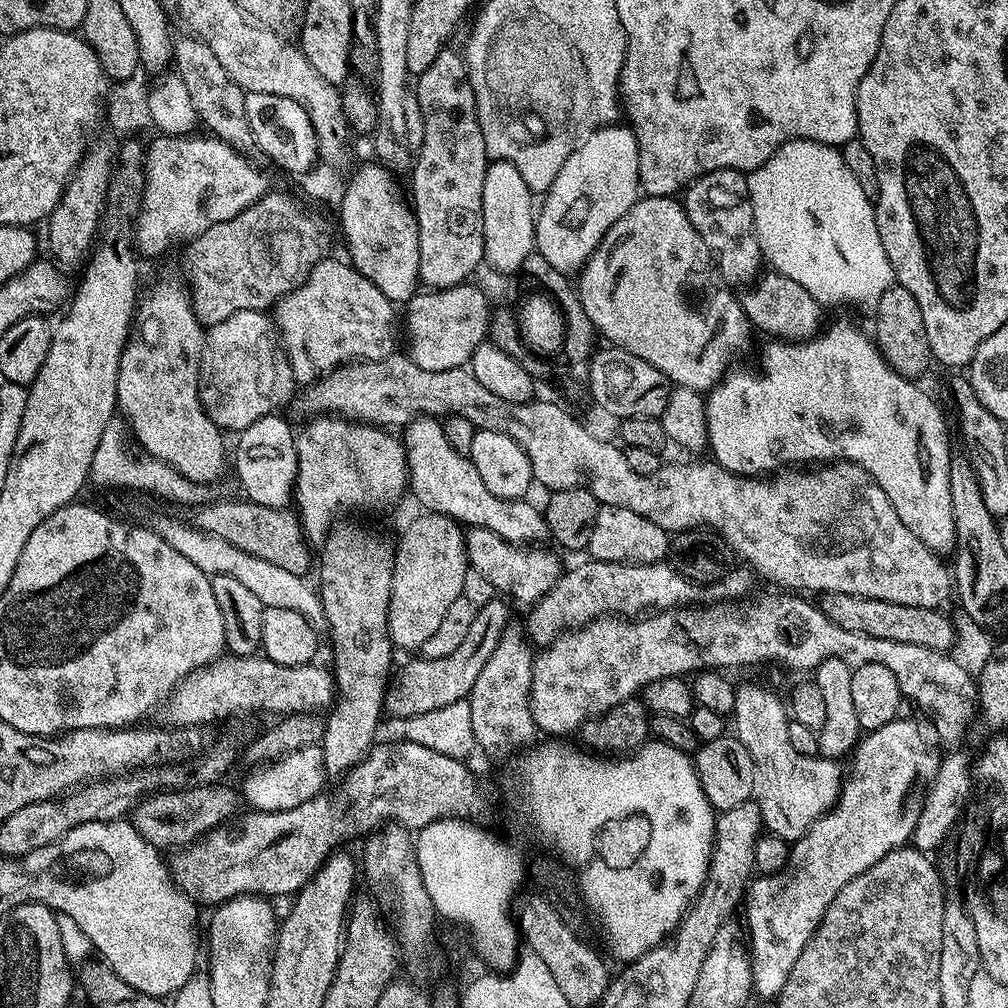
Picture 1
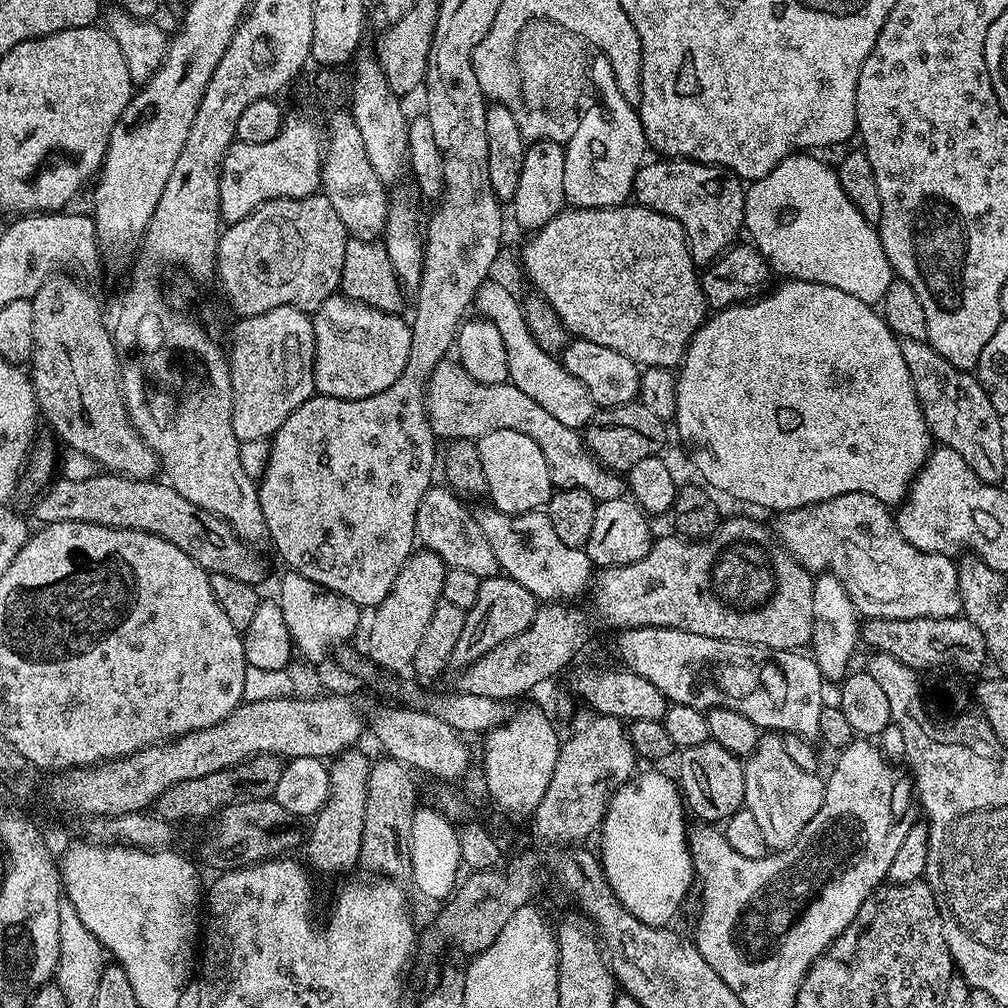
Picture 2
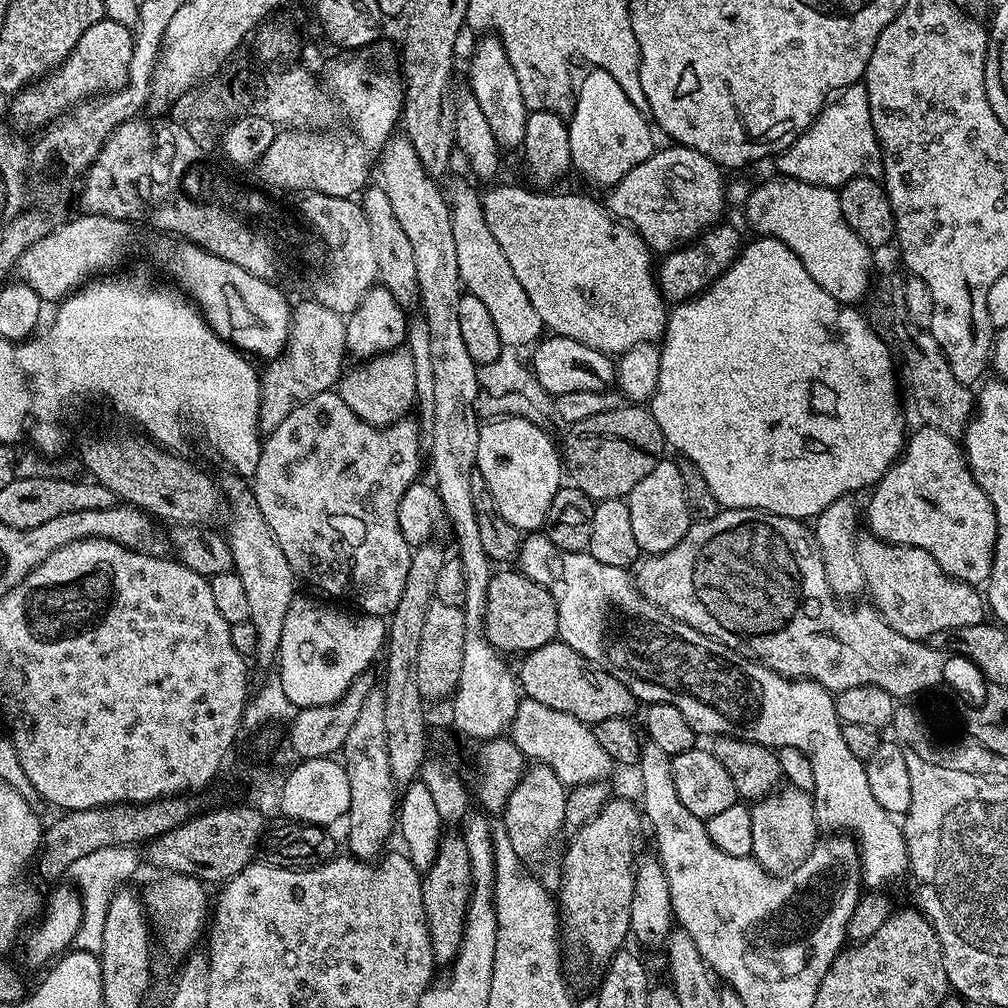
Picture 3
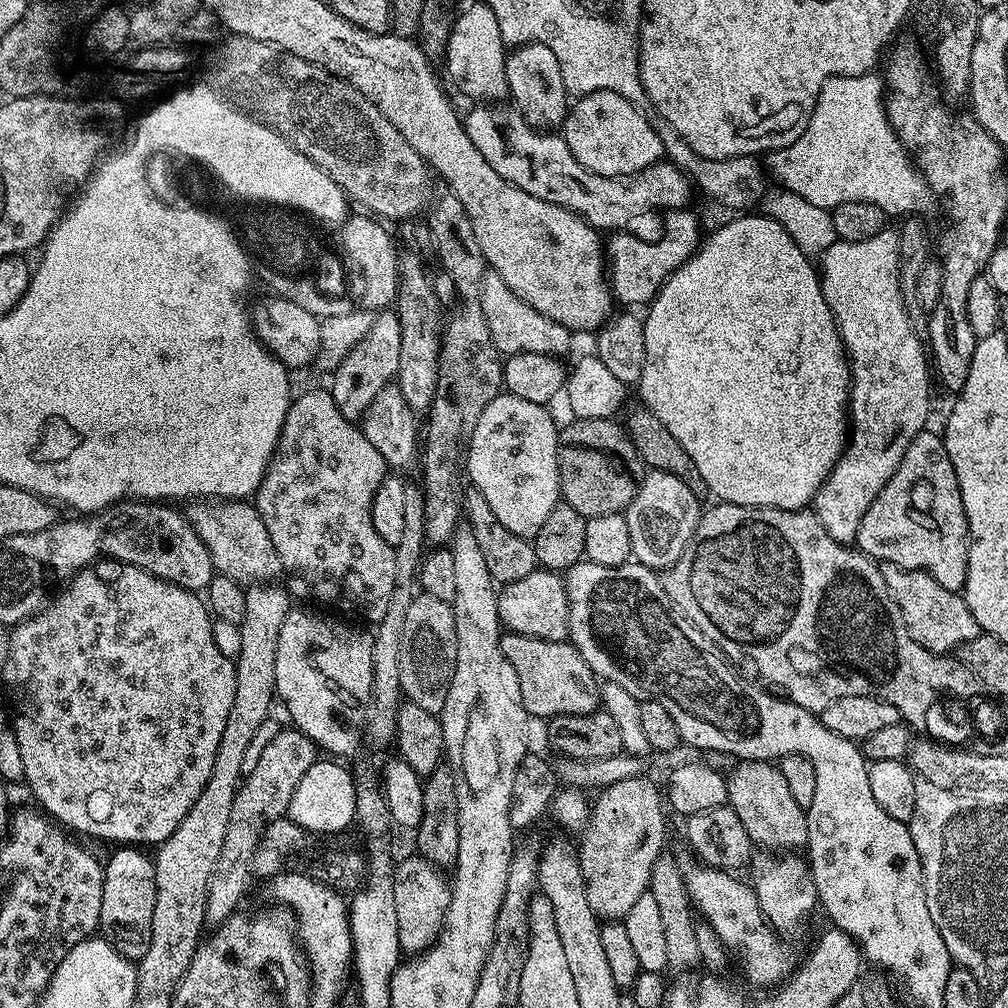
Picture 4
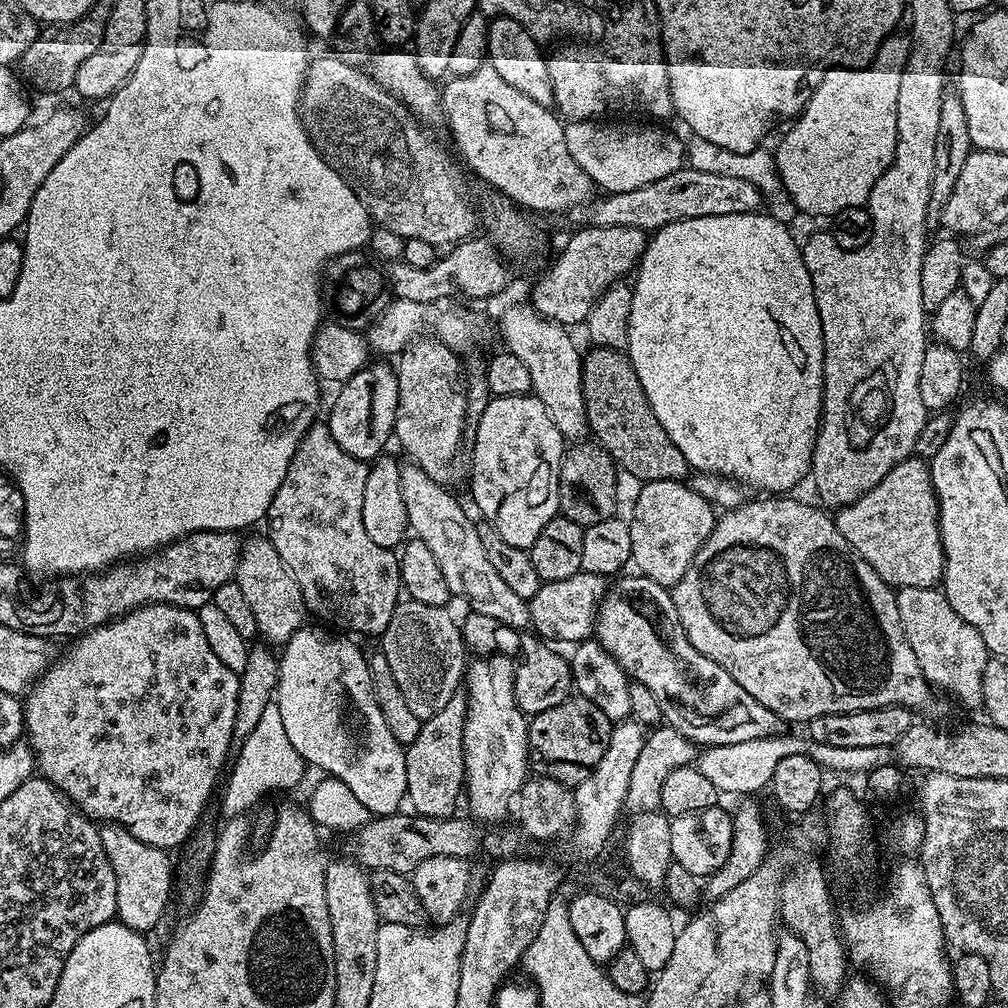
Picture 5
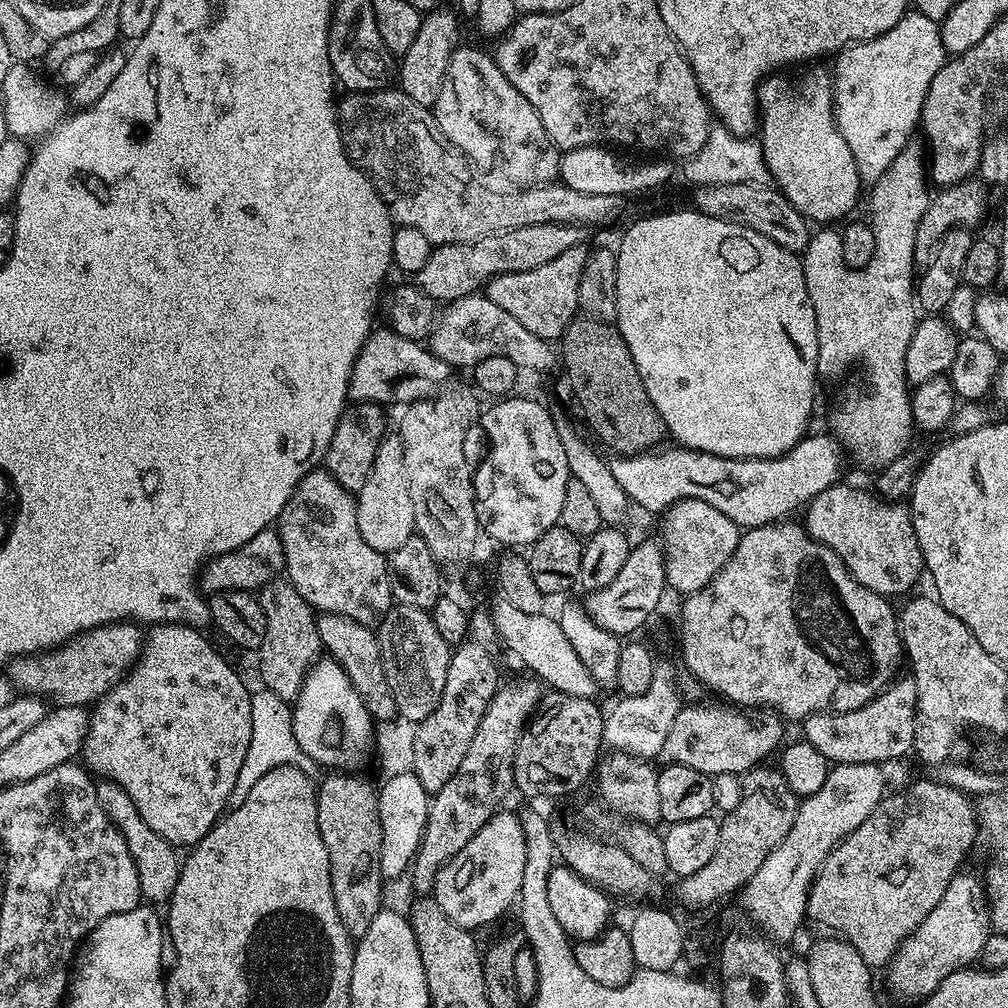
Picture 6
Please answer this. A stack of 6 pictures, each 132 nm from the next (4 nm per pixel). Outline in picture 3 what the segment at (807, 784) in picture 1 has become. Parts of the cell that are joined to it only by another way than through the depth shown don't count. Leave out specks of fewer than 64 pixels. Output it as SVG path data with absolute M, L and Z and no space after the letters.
M784 786L779 789L778 794L755 801L751 810L754 822L754 846L751 857L768 872L789 872L808 857L818 839L816 811L809 793Z

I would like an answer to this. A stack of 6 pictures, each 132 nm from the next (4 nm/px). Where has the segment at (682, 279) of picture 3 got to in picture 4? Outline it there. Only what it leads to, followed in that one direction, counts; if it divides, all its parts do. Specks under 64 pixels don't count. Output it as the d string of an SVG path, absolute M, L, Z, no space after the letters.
M684 208L665 211L664 229L657 240L643 240L635 236L632 230L616 230L606 240L606 275L612 289L612 295L624 306L647 306L658 294L658 290L674 270L678 270L688 261L702 243L700 220L694 213Z

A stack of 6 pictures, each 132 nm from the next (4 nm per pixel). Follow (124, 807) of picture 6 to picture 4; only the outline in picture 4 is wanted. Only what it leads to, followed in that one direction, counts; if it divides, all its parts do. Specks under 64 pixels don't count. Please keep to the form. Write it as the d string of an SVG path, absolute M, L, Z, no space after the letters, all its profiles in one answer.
M120 846L109 860L103 861L104 881L102 882L102 914L99 931L103 939L126 959L139 962L150 950L150 930L154 922L154 898L156 879L154 860L147 851L136 846Z

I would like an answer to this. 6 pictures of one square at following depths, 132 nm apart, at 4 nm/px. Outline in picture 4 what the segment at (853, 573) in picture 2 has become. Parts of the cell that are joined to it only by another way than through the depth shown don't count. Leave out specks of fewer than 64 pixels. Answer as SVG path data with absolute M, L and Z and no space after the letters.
M893 564L883 565L882 571L886 578L886 590L890 590L890 598L898 602L898 610L902 610L906 630L910 630L910 638L926 646L926 650L948 654L959 649L961 644L981 635L978 622L974 614L970 614L961 593L946 590L946 586L938 586L938 582L934 582L934 578L928 572L910 570Z

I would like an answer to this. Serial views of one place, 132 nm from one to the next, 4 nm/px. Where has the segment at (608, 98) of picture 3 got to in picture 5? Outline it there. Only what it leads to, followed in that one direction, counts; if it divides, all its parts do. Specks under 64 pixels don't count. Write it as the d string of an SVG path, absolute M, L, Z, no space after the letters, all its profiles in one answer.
M599 119L573 120L564 124L564 137L566 138L566 150L570 150L570 158L586 170L586 174L592 179L593 185L605 193L625 192L626 190L638 190L638 186L646 186L649 182L658 182L658 178L666 178L666 174L674 174L674 170L685 167L686 144L679 140L672 132L667 132L664 126L652 126L656 128L639 128L636 124L600 124Z

